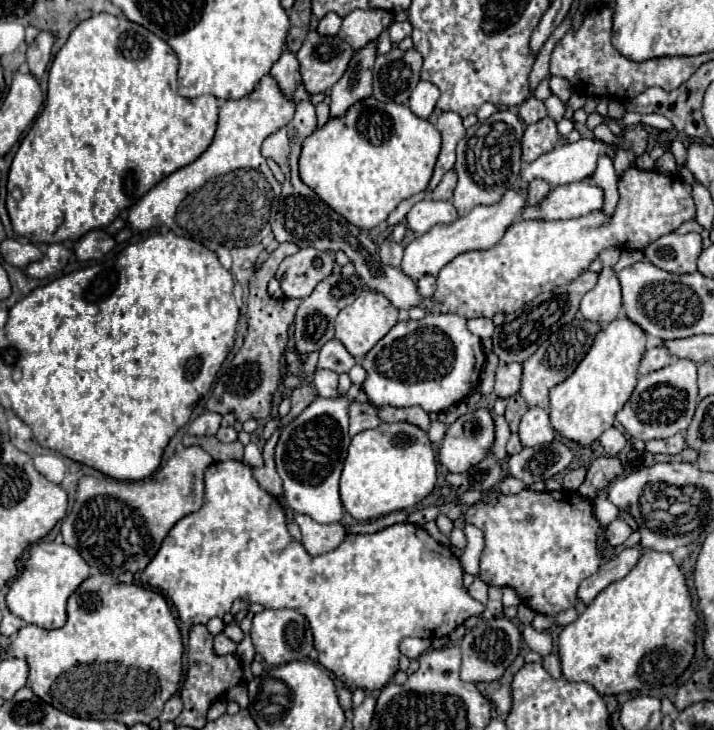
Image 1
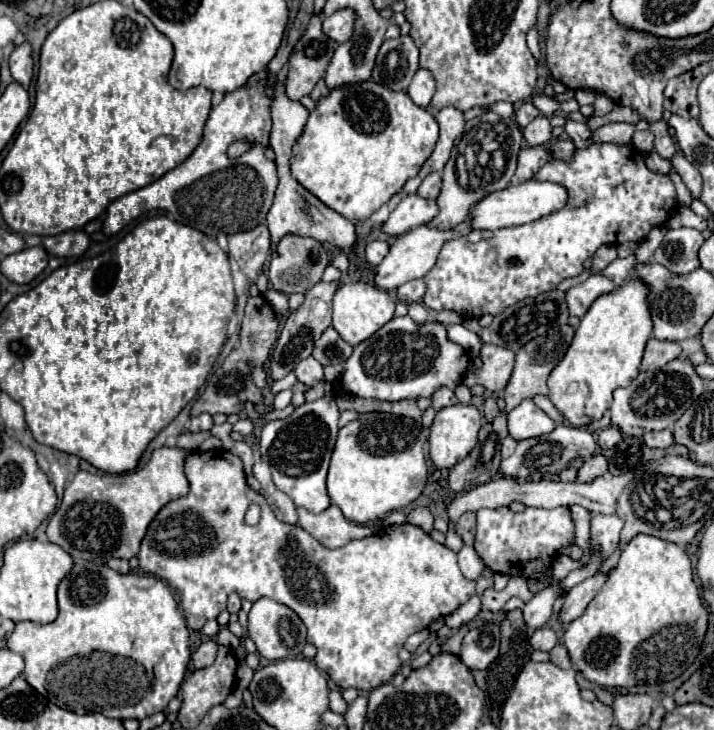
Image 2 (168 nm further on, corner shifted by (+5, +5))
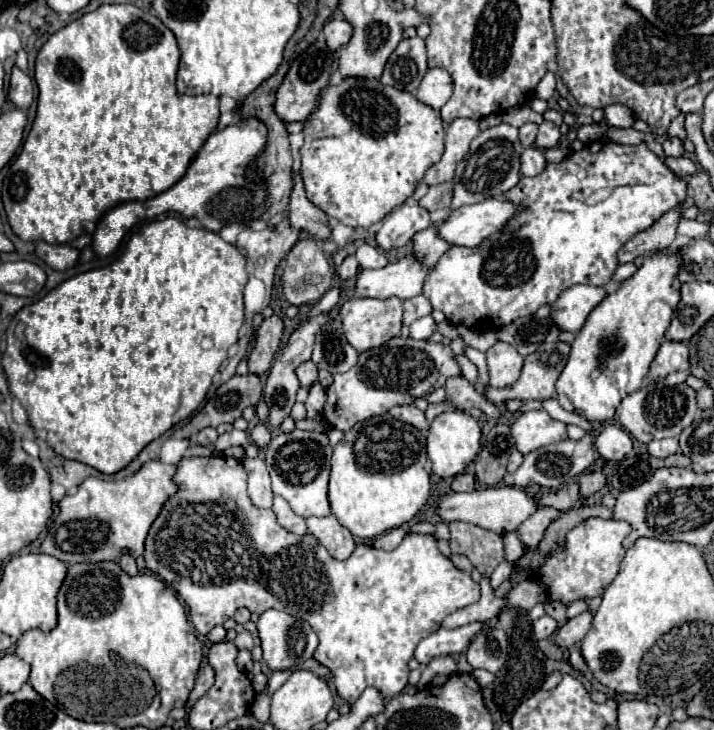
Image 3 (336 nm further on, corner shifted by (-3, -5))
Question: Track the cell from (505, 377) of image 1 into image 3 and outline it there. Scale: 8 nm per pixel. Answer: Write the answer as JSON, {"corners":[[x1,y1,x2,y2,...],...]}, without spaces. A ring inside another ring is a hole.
{"corners":[[497,342,487,350,487,366,489,366,489,384,493,388,511,386,523,368,523,356,507,342]]}

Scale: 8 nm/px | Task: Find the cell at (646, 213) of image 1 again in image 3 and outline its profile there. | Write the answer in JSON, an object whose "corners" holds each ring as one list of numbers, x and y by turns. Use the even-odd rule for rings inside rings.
{"corners":[[595,140,595,142,589,142,583,146,583,150,579,152,571,152,563,162,559,164,547,164,547,170,535,178,521,178,519,184,515,188,511,188,507,194,503,194,507,200,511,202,521,202,525,206,525,210,521,214,517,214,503,232,487,238,481,246,477,248,463,248,463,246,453,246,449,248,437,262,437,266,429,272,427,276,427,282,423,286,423,294,431,300,431,306,433,310,441,310,447,320,451,320,455,326,467,326,467,328,473,328,473,330,499,330,501,326,507,326,511,324,513,320,521,318,521,316,529,316,529,314,535,314,543,304,553,304,561,292,565,292,567,288,575,286,575,284,591,284,591,286,605,286,611,282,611,274,615,272,615,268,619,266,617,264,617,250,627,242,631,240,637,232,643,232,647,228,651,228,663,214,667,214,669,210,677,208,685,196,687,196,687,184,677,178,645,144,637,144,637,146,623,146,623,144,613,144,613,142,601,142,601,140],[597,194,609,194,605,196,603,200,597,200]]}

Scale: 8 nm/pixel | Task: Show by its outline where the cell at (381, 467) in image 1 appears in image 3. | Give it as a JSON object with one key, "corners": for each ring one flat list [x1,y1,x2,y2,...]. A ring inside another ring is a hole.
{"corners":[[389,414,357,422,335,446,331,460,331,512,359,540,373,540,391,528,409,522,429,500,431,480,425,470,425,434]]}

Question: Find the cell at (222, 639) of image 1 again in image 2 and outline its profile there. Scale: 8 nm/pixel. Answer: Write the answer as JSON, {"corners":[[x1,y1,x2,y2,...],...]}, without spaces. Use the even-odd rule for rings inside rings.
{"corners":[[207,640,193,652,193,656,191,656,193,658,193,666,195,668,207,668,207,666,213,664,215,656,217,656,217,642,215,640]]}

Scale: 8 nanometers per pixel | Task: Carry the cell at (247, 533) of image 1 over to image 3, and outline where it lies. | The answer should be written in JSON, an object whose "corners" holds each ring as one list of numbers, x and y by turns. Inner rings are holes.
{"corners":[[183,458,175,474,175,484,179,490,167,500,153,522,143,556,147,568,159,574,185,600,195,630,207,636,213,626,229,620,237,608,247,608,257,614,263,614,267,608,277,608,293,616,299,614,319,636,313,658,329,668,329,680,349,704,367,686,377,688,383,698,397,696,407,686,407,662,413,658,417,644,439,630,447,614,479,600,479,584,473,582,471,574,459,570,443,556,435,538,429,534,407,534,391,552,359,544,347,560,339,562,331,558,313,534,291,534,279,526,273,510,261,510,251,504,247,496,247,470,237,458]]}

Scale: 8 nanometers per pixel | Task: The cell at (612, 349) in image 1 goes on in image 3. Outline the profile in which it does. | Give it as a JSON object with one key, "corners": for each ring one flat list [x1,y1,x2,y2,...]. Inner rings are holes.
{"corners":[[655,252,653,256,647,256,641,268,625,282,621,282,621,288,611,292,601,304,593,308,589,314,585,326,577,332,575,342,571,344,571,354,567,360,567,366,563,368,559,380,557,380,557,400,567,412,583,414,589,422,607,422,613,420,613,414,617,406,621,404,621,398,639,390,641,382,649,370,651,360,655,358,661,342,665,340,665,330,669,328,673,308,679,302,679,286,677,280,677,254,663,254]]}

